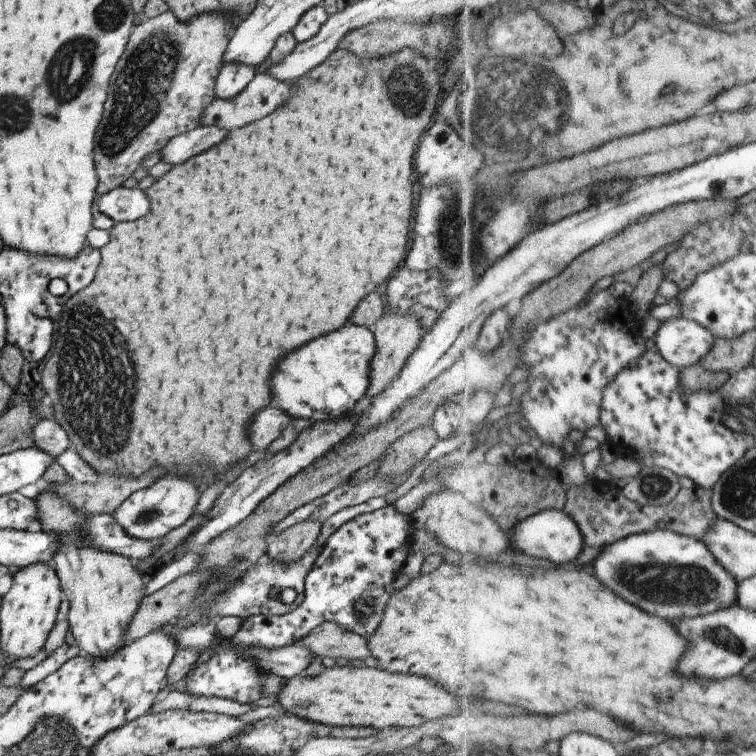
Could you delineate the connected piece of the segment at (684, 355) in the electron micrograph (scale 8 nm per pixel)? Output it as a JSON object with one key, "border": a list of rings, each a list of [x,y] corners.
{"border":[[[672,317],[664,322],[653,341],[655,347],[675,365],[687,369],[711,353],[718,338],[690,317]]]}

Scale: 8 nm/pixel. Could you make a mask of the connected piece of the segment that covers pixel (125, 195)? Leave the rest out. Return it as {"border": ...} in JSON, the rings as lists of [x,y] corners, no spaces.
{"border":[[[118,187],[101,194],[98,198],[98,210],[112,220],[136,220],[144,216],[150,208],[145,191]]]}

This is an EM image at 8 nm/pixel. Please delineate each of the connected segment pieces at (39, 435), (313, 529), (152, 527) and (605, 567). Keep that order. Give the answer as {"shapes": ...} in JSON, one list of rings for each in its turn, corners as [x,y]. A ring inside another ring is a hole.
{"shapes":[[[[42,419],[33,428],[33,445],[52,456],[60,456],[68,447],[72,447],[67,432],[54,419]]],[[[305,520],[276,532],[269,541],[267,555],[277,563],[297,563],[317,542],[322,523]]],[[[170,475],[160,477],[148,488],[143,488],[131,494],[113,514],[127,535],[134,538],[151,541],[166,536],[170,530],[182,526],[196,510],[196,504],[202,494],[204,484],[200,484],[194,477],[179,477]]],[[[666,529],[638,533],[606,545],[591,564],[591,571],[626,600],[630,590],[630,602],[646,608],[650,614],[656,606],[662,612],[666,608],[666,600],[670,602],[668,606],[680,608],[683,604],[682,614],[692,617],[738,603],[740,582],[718,562],[709,545],[696,537]]]]}

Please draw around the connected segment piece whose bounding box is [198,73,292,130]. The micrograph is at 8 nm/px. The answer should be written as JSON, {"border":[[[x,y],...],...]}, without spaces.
{"border":[[[256,73],[256,76],[252,79],[252,82],[244,87],[242,92],[239,92],[235,97],[230,100],[224,100],[215,98],[210,106],[207,106],[200,115],[198,127],[218,127],[226,128],[226,130],[232,130],[232,128],[240,128],[248,122],[254,122],[254,120],[260,120],[262,116],[274,112],[282,102],[288,100],[290,96],[290,88],[292,88],[292,81],[279,81],[271,75],[266,73]]]}

